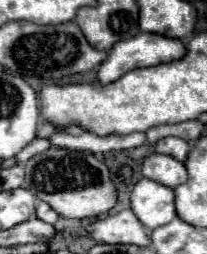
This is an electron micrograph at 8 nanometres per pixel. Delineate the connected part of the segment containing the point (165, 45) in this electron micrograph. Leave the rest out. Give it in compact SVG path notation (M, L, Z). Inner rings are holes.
M144 32L114 44L108 58L100 64L98 80L102 84L110 84L134 68L174 62L184 54L186 46L182 40L170 40L168 36L154 36L152 32Z

